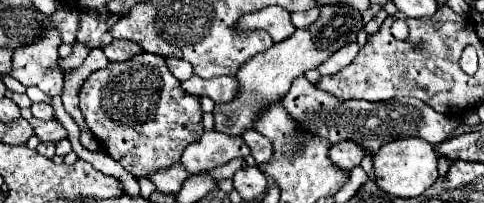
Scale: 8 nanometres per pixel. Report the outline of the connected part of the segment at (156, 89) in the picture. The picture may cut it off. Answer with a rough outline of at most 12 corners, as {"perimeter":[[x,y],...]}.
{"perimeter":[[140,53],[88,75],[80,111],[134,177],[180,163],[200,99]]}

